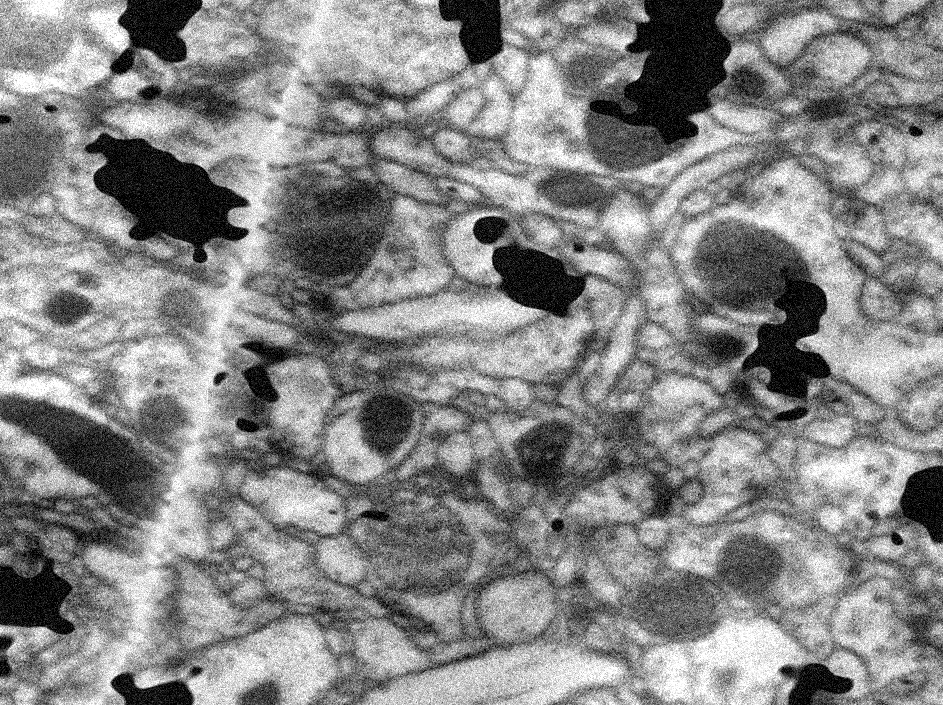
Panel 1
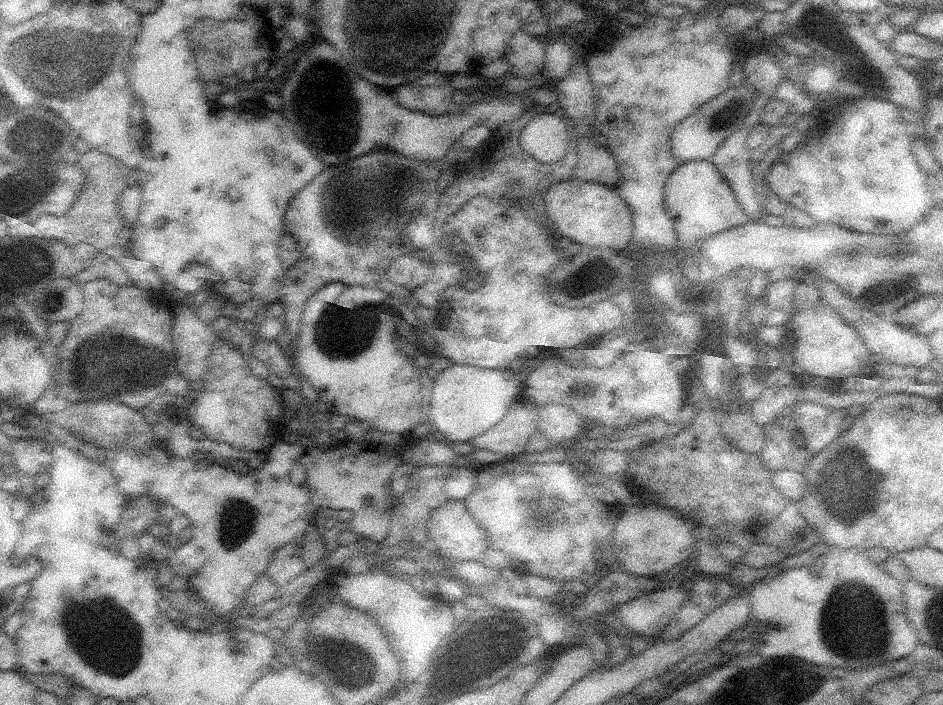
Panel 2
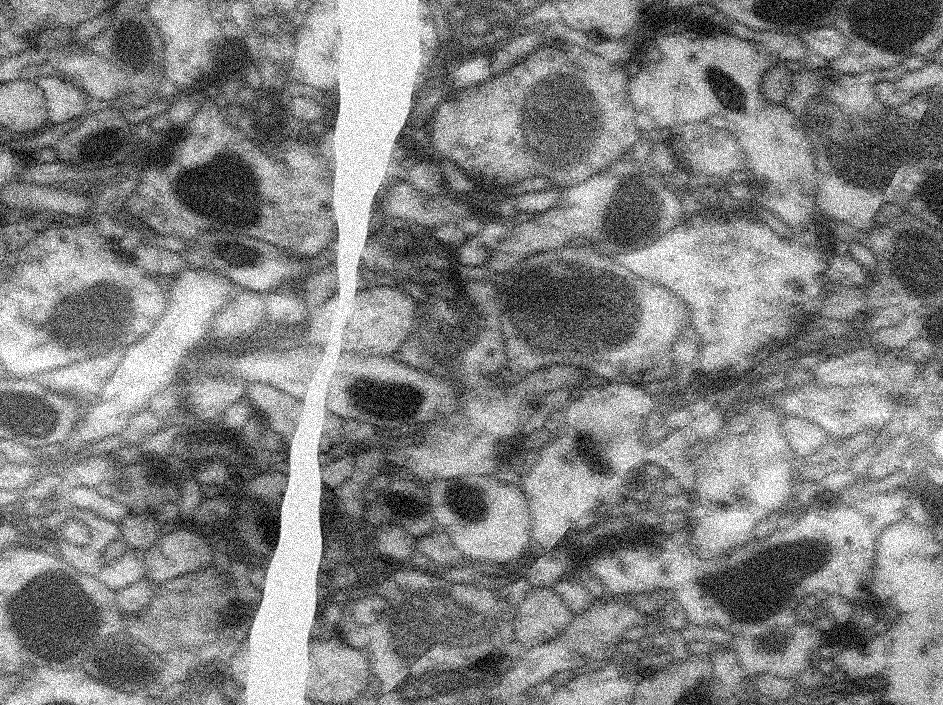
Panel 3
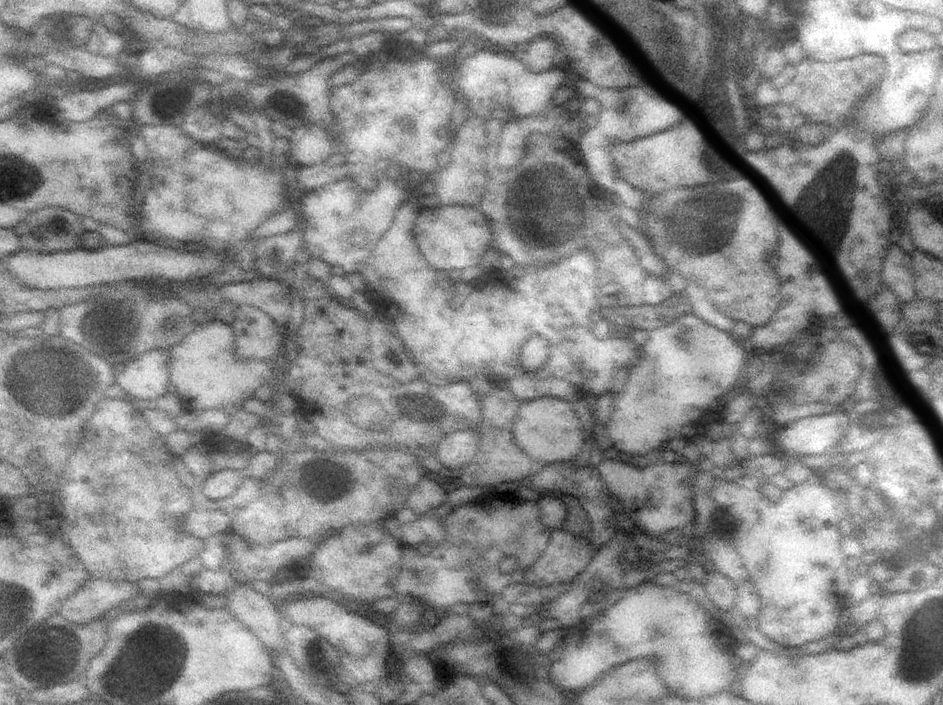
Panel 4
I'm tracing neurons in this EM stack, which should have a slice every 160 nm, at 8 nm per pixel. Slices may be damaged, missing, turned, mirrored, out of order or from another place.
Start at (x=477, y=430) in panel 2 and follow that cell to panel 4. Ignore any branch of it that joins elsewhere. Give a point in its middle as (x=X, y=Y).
(x=546, y=427)

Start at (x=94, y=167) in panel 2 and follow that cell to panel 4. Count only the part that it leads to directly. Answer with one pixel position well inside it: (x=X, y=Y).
(x=937, y=283)

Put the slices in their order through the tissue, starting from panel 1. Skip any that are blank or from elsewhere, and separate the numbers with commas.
1, 3, 2, 4

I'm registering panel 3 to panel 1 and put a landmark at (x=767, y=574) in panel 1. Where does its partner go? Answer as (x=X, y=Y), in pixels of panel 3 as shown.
(x=30, y=623)

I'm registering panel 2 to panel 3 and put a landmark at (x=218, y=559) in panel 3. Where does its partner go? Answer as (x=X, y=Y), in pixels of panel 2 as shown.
(x=693, y=438)

